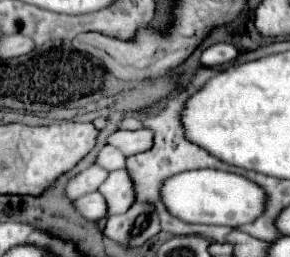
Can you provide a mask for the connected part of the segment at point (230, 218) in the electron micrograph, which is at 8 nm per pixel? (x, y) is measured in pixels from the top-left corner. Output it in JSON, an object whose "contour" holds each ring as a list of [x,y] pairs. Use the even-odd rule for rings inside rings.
{"contour":[[[201,169],[201,171],[183,171],[175,177],[169,177],[169,181],[163,181],[161,201],[173,217],[185,223],[239,227],[255,221],[263,213],[265,193],[259,185],[247,181],[241,175],[215,169]]]}

